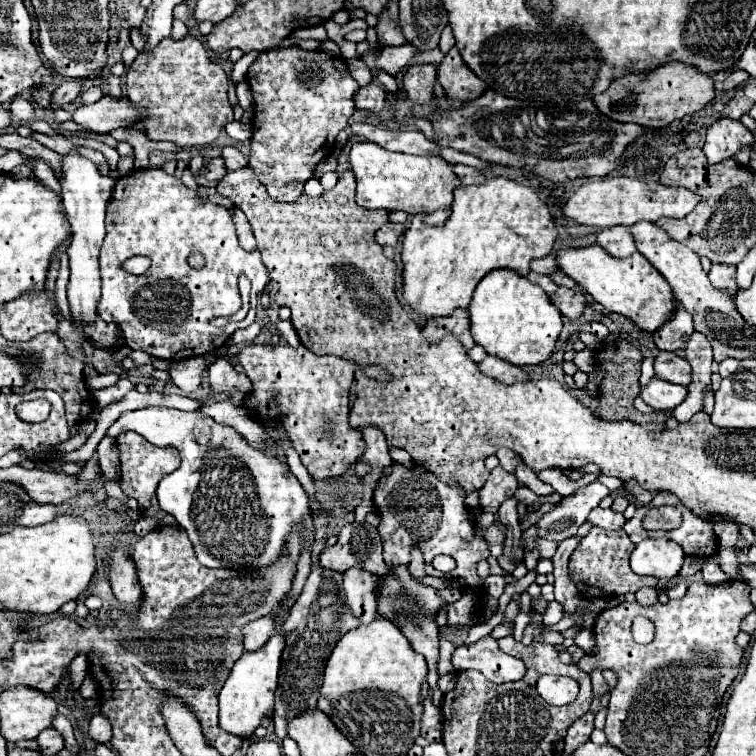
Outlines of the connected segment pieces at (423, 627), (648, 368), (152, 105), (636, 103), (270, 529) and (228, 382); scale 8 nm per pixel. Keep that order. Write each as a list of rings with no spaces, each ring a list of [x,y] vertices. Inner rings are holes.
[[[392,567],[392,575],[384,577],[382,581],[382,587],[380,587],[380,595],[378,595],[378,613],[382,617],[386,617],[388,621],[394,621],[400,631],[406,635],[406,639],[410,641],[412,649],[420,655],[426,657],[428,661],[428,683],[433,692],[432,702],[435,707],[440,708],[443,701],[444,694],[438,688],[438,641],[440,641],[440,635],[438,635],[438,625],[434,623],[434,617],[438,613],[438,609],[442,607],[442,599],[438,597],[438,591],[432,589],[432,587],[426,587],[418,581],[414,581],[408,573],[408,567]]]
[[[652,357],[644,359],[644,363],[642,363],[642,377],[640,377],[640,385],[642,385],[642,387],[646,387],[646,385],[652,381],[652,377],[654,377],[652,365],[654,365],[654,359],[652,359]]]
[[[186,35],[184,39],[176,41],[172,37],[162,39],[160,45],[152,53],[140,53],[136,61],[130,65],[128,75],[126,75],[126,85],[128,85],[128,99],[132,103],[138,103],[148,109],[150,117],[146,117],[142,123],[146,127],[146,137],[150,141],[174,141],[182,147],[190,145],[210,145],[216,141],[218,133],[222,127],[234,119],[232,107],[228,103],[228,75],[224,69],[216,63],[212,63],[206,55],[206,47],[194,37]]]
[[[672,61],[654,69],[652,73],[630,73],[608,87],[608,91],[594,97],[596,107],[610,119],[620,123],[640,123],[644,127],[666,127],[676,119],[700,111],[714,99],[714,83],[710,75],[698,69]]]
[[[144,407],[136,411],[122,413],[116,423],[108,429],[110,437],[118,437],[124,431],[136,431],[146,441],[158,447],[174,447],[180,453],[182,465],[174,473],[166,475],[158,485],[158,501],[162,511],[176,517],[176,521],[186,529],[196,557],[206,567],[218,569],[258,569],[268,567],[282,555],[286,535],[292,533],[292,525],[300,523],[304,515],[310,511],[308,497],[298,483],[298,479],[290,473],[286,463],[280,463],[278,457],[268,451],[260,453],[248,445],[244,437],[240,437],[232,427],[214,423],[200,411],[184,413],[170,407]]]
[[[218,359],[208,367],[210,373],[210,393],[208,395],[218,395],[218,393],[230,393],[232,389],[248,393],[252,389],[250,379],[246,375],[240,375],[234,371],[232,363],[228,359]]]

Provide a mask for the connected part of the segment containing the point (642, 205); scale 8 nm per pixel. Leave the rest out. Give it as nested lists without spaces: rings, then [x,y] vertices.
[[[604,177],[602,181],[592,181],[582,185],[564,205],[564,217],[580,223],[592,225],[598,229],[614,227],[614,225],[634,225],[636,221],[658,221],[660,217],[682,219],[696,205],[700,197],[684,187],[666,187],[662,183],[642,183],[630,177]]]

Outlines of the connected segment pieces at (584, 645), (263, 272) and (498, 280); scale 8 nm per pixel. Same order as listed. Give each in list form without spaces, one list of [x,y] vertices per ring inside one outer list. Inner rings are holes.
[[[580,629],[580,633],[574,637],[574,641],[576,641],[576,645],[580,647],[580,649],[584,649],[586,653],[590,653],[592,651],[592,647],[594,647],[594,635],[592,635],[592,631],[590,629]]]
[[[144,169],[132,171],[116,181],[112,201],[106,209],[106,237],[100,249],[100,271],[102,271],[102,299],[98,305],[98,315],[106,323],[116,323],[122,331],[122,337],[130,349],[140,349],[152,357],[166,361],[180,361],[190,357],[200,357],[220,349],[236,329],[248,327],[256,315],[256,303],[264,287],[268,285],[268,269],[262,263],[260,251],[244,251],[238,245],[234,221],[228,209],[214,203],[200,203],[198,195],[188,189],[176,177],[164,173],[162,169]],[[198,251],[206,257],[206,265],[196,271],[186,263],[186,257]],[[146,255],[152,261],[152,267],[144,275],[128,275],[120,265],[134,257]],[[238,275],[246,275],[252,281],[250,293],[250,313],[240,323],[230,323],[226,327],[210,325],[212,317],[232,315],[240,309],[242,299],[238,293]]]
[[[496,269],[478,283],[468,313],[470,333],[476,345],[482,345],[488,355],[518,367],[544,363],[552,355],[562,331],[562,315],[550,303],[542,287],[510,269]]]

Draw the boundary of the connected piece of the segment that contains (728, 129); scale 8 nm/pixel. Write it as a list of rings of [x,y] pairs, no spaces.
[[[718,119],[706,133],[704,155],[714,165],[726,159],[732,159],[742,147],[754,143],[754,135],[734,119]]]

